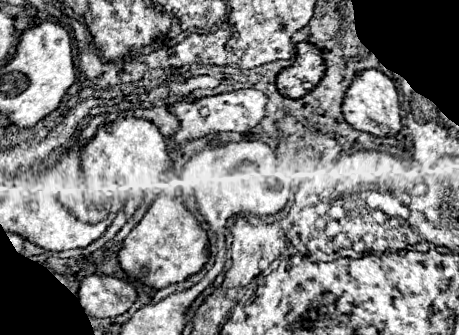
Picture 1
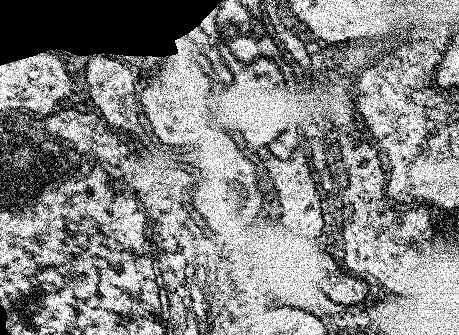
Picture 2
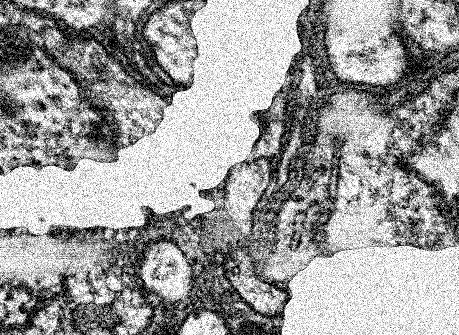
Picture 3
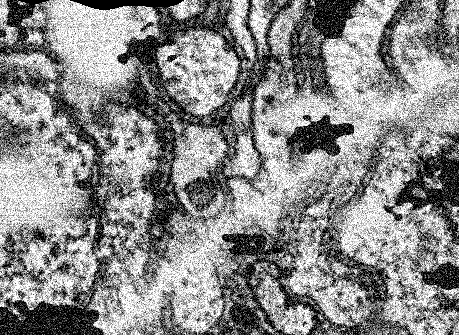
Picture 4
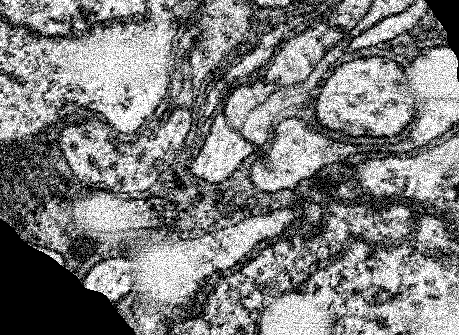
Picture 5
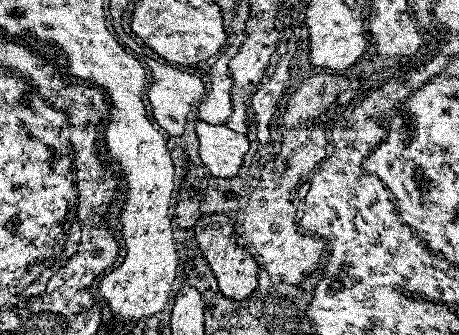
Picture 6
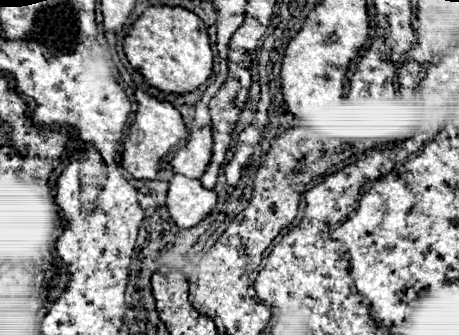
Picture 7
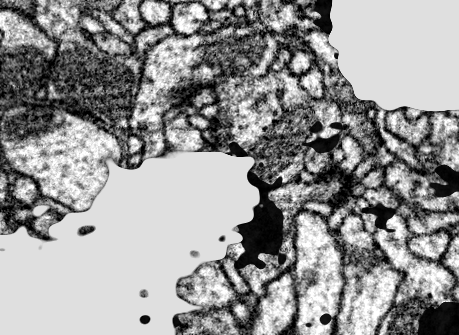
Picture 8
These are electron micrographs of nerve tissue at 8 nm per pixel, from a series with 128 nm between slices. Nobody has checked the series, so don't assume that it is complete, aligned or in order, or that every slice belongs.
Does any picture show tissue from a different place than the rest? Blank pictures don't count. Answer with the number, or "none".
8

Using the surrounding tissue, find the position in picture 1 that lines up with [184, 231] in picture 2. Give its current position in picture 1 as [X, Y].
[285, 229]

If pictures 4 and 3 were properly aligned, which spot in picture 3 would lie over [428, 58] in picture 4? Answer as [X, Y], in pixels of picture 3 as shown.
[427, 19]

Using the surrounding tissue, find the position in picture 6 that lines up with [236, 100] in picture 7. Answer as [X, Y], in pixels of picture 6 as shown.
[253, 57]

